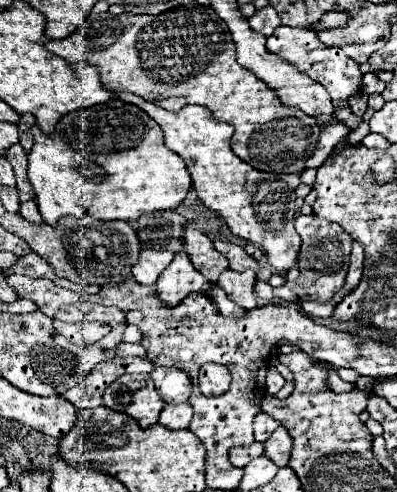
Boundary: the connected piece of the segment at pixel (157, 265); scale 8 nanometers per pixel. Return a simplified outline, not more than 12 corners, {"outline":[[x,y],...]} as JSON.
{"outline":[[143,249],[133,277],[153,285],[173,261],[169,251]]}

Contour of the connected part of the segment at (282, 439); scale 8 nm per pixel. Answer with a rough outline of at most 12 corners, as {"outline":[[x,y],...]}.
{"outline":[[277,427],[265,441],[265,455],[287,467],[293,439]]}

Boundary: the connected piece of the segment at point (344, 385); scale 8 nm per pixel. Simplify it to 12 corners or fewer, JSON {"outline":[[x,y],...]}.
{"outline":[[331,365],[327,373],[329,389],[355,389],[355,385],[343,381],[337,369]]}

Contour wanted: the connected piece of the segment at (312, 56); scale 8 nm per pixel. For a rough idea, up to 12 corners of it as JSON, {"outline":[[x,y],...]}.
{"outline":[[279,25],[267,49],[325,85],[335,107],[361,89],[359,65],[311,29]]}

